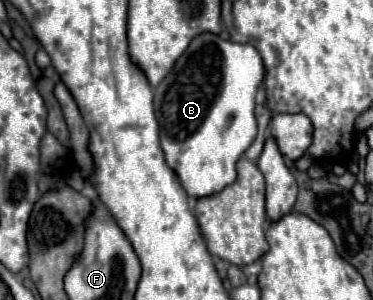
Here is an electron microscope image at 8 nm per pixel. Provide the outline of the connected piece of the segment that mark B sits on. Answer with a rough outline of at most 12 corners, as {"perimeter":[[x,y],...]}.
{"perimeter":[[203,32],[155,88],[161,148],[215,194],[257,136],[263,60]]}

